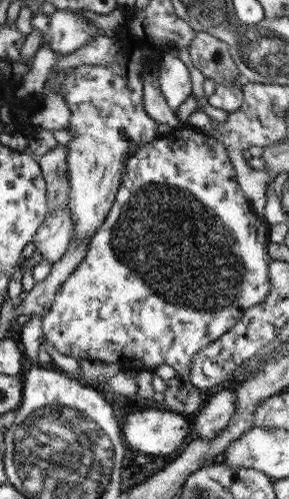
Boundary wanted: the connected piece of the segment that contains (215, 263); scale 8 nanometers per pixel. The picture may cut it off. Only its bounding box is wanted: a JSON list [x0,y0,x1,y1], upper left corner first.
[41,123,273,379]

